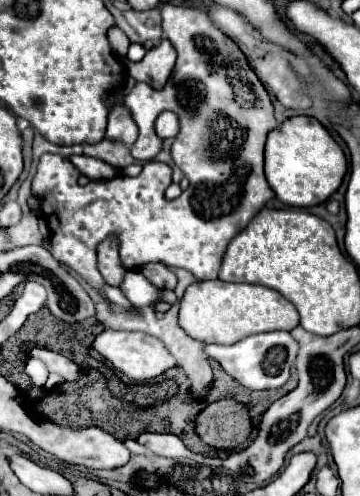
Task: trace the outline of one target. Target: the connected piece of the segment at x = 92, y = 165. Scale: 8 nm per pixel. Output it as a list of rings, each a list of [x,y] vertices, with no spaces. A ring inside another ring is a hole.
[[[72,155],[70,161],[76,165],[76,169],[94,179],[94,181],[100,181],[100,179],[112,179],[116,177],[116,169],[108,163],[104,163],[102,159],[96,159],[96,157],[88,157],[88,155]]]

